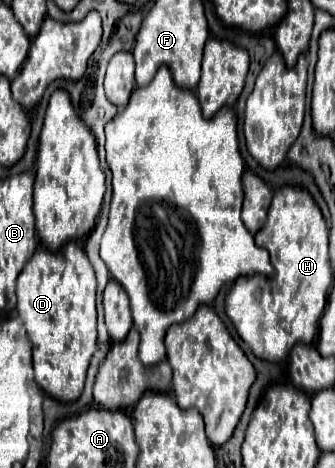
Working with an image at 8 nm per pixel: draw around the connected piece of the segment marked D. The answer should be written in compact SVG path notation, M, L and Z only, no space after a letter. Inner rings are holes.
M74 240L66 242L58 252L48 252L46 248L40 248L40 252L42 260L28 260L26 268L16 278L16 312L24 320L32 342L34 376L40 388L62 402L72 402L82 394L86 370L96 350L96 276L90 260L86 260L84 248Z

